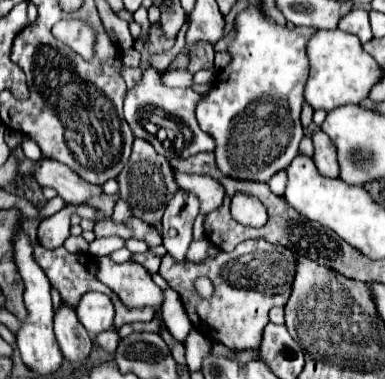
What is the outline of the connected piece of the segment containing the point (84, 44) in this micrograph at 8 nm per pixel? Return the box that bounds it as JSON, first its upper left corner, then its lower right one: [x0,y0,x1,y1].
[52,19,96,59]

